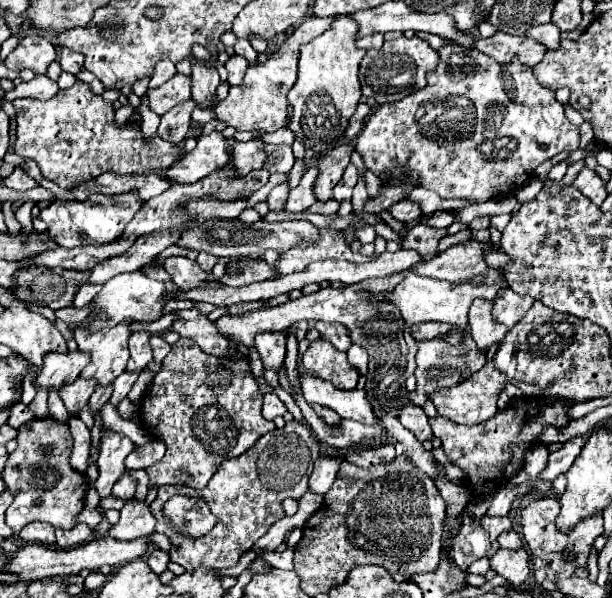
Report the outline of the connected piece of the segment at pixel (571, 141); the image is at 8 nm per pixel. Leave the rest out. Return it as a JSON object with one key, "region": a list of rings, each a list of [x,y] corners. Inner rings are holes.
{"region":[[[445,46],[439,50],[441,54],[441,64],[437,66],[435,72],[427,74],[427,86],[423,90],[417,90],[409,96],[405,96],[403,100],[399,102],[393,102],[393,104],[383,104],[379,106],[377,110],[371,112],[361,136],[357,136],[357,152],[361,154],[363,158],[363,164],[367,170],[371,170],[373,174],[387,174],[391,172],[391,180],[389,184],[391,186],[399,186],[399,184],[419,184],[423,188],[429,188],[433,192],[437,192],[441,198],[463,198],[463,200],[471,200],[471,202],[487,202],[491,198],[497,198],[497,196],[503,196],[503,194],[509,194],[509,192],[515,192],[517,188],[521,188],[535,172],[535,168],[539,164],[543,164],[545,160],[557,156],[559,152],[567,150],[567,152],[573,152],[577,150],[579,146],[579,128],[573,126],[567,118],[565,118],[565,108],[561,102],[557,102],[555,98],[555,92],[551,92],[549,88],[543,88],[529,66],[521,64],[519,60],[513,60],[511,64],[499,64],[495,60],[491,60],[489,56],[473,50],[473,48],[463,48],[463,46]],[[447,60],[459,60],[461,64],[459,66],[451,66]]]}

